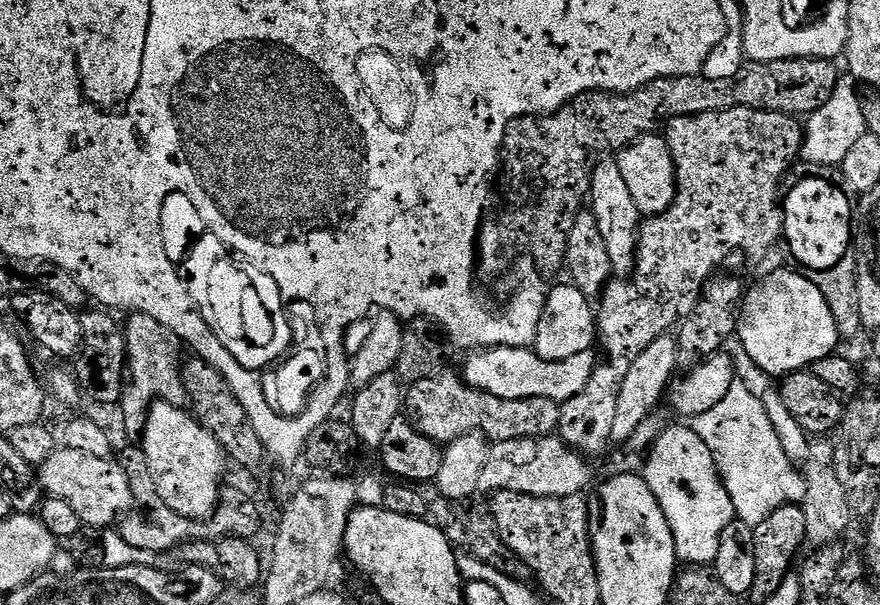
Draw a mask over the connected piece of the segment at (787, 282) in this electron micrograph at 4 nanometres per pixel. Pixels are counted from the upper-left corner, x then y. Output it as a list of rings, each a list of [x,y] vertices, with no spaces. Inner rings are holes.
[[[791,267],[772,272],[757,288],[743,293],[735,335],[744,352],[768,376],[783,378],[826,359],[842,344],[834,314],[818,286]]]

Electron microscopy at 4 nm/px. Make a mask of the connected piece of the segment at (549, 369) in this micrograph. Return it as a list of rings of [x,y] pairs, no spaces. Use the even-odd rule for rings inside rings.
[[[493,347],[475,351],[464,364],[462,378],[471,388],[506,401],[538,397],[561,404],[576,397],[589,384],[598,363],[596,355],[597,351],[592,349],[562,362],[550,362],[527,347]]]

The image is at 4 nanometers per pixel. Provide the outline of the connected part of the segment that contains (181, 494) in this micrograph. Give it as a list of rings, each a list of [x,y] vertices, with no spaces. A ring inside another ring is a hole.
[[[157,400],[149,410],[142,437],[148,473],[158,498],[174,514],[187,520],[207,520],[216,511],[224,476],[222,445],[196,421],[191,411]]]

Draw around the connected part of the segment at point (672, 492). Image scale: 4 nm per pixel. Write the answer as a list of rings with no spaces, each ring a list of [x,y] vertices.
[[[665,427],[647,456],[648,465],[642,469],[642,475],[650,486],[658,506],[662,506],[662,514],[666,514],[666,522],[670,522],[670,530],[674,534],[676,543],[677,561],[684,563],[685,560],[688,563],[685,565],[688,566],[711,565],[718,554],[719,539],[722,537],[723,530],[737,519],[736,507],[732,505],[724,481],[720,479],[720,472],[716,469],[716,460],[712,457],[712,452],[704,445],[702,438],[698,438],[695,427]]]

